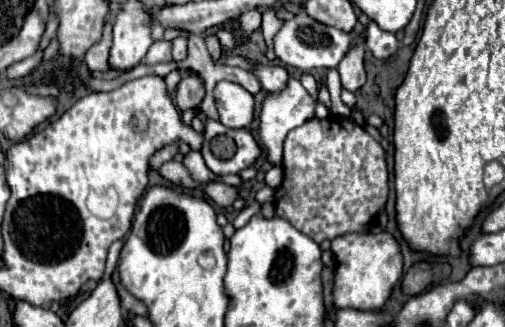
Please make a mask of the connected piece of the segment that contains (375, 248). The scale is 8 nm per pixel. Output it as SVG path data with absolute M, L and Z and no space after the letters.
M388 232L344 234L332 240L332 252L336 258L332 288L334 306L356 310L380 310L388 300L394 284L402 276L402 254L394 236Z

